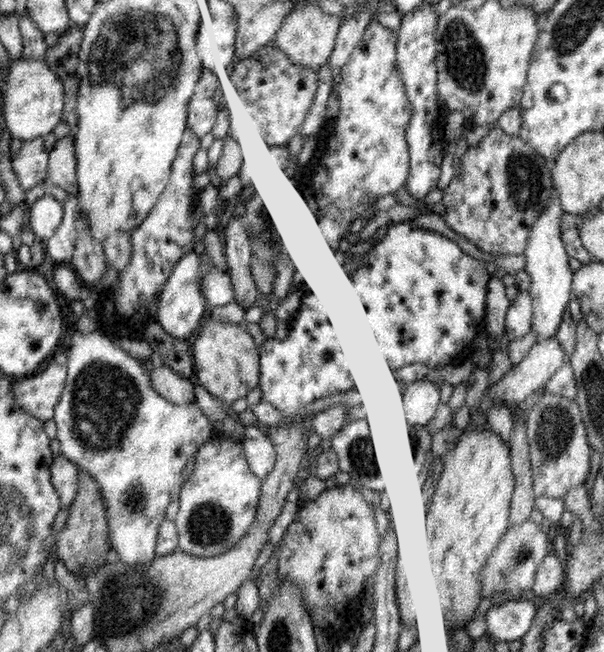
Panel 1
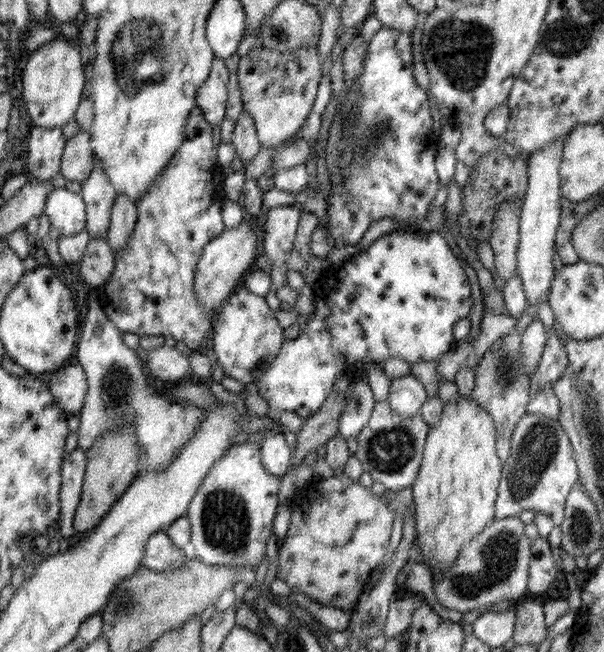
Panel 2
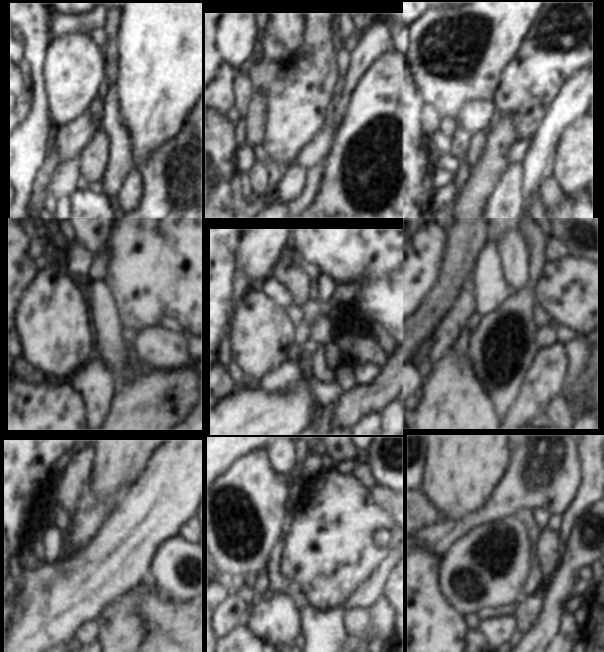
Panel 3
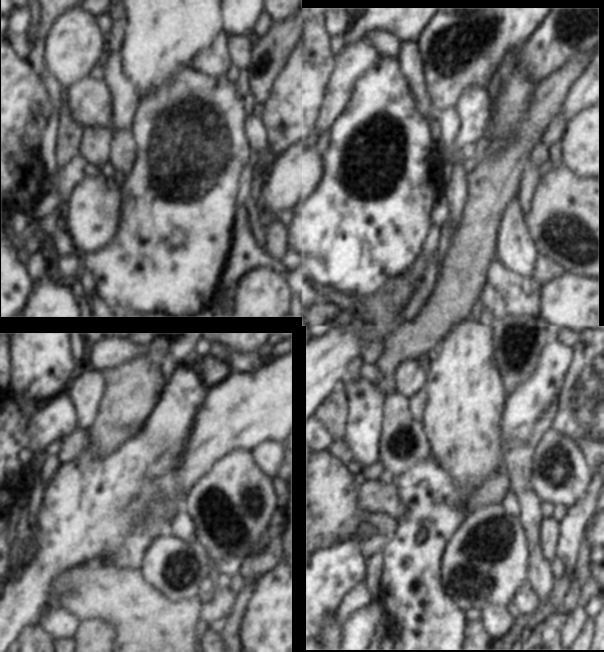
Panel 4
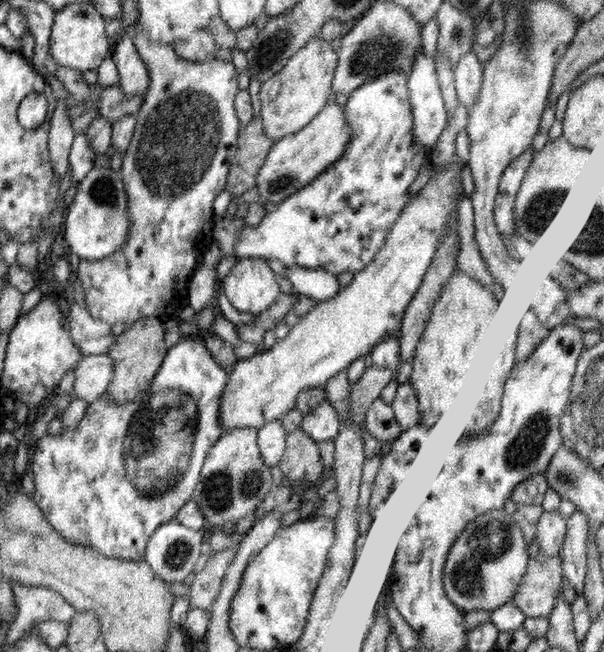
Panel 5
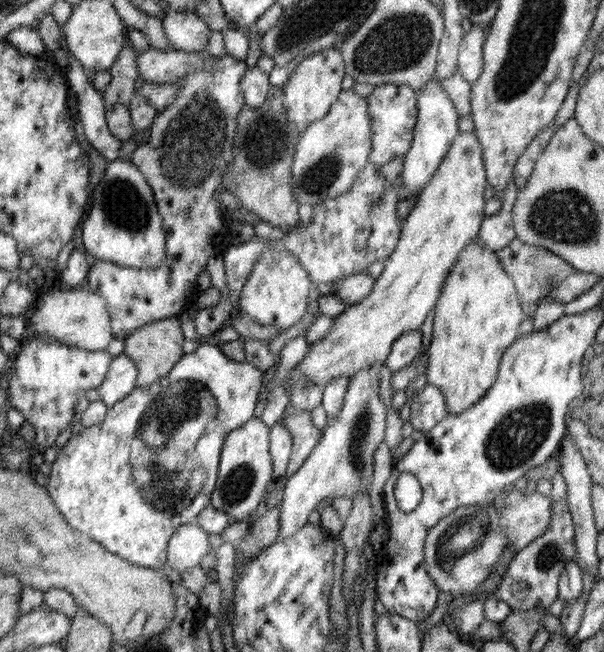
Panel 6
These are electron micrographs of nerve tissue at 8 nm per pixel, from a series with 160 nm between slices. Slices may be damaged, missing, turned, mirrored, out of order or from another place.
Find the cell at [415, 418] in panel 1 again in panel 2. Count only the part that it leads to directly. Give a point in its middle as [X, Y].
[407, 395]

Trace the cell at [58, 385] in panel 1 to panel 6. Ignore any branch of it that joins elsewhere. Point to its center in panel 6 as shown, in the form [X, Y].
[122, 382]

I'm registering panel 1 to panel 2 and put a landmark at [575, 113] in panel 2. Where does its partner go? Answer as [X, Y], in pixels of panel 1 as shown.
[577, 112]

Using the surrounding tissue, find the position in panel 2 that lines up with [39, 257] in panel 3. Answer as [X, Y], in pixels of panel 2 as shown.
[32, 262]

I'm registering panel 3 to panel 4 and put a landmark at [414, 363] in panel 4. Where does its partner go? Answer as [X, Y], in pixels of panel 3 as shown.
[404, 358]

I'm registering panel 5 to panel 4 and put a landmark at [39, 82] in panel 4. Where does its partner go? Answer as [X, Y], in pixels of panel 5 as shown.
[33, 89]

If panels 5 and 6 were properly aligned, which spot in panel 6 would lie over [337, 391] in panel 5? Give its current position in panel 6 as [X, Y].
[351, 398]

